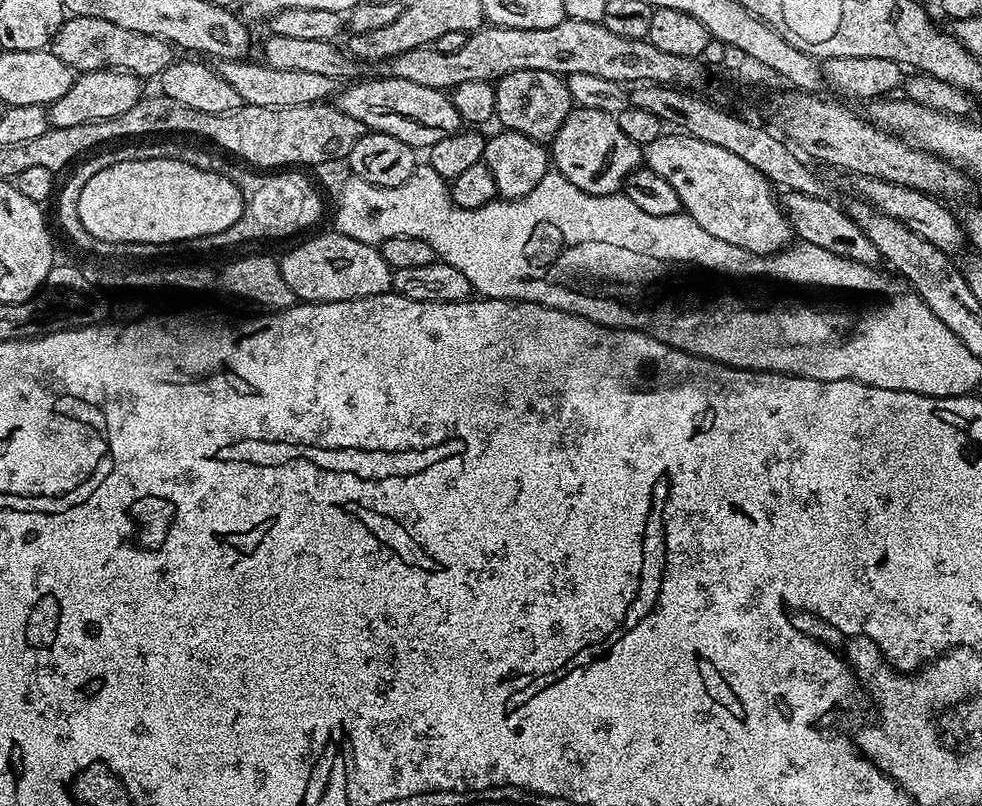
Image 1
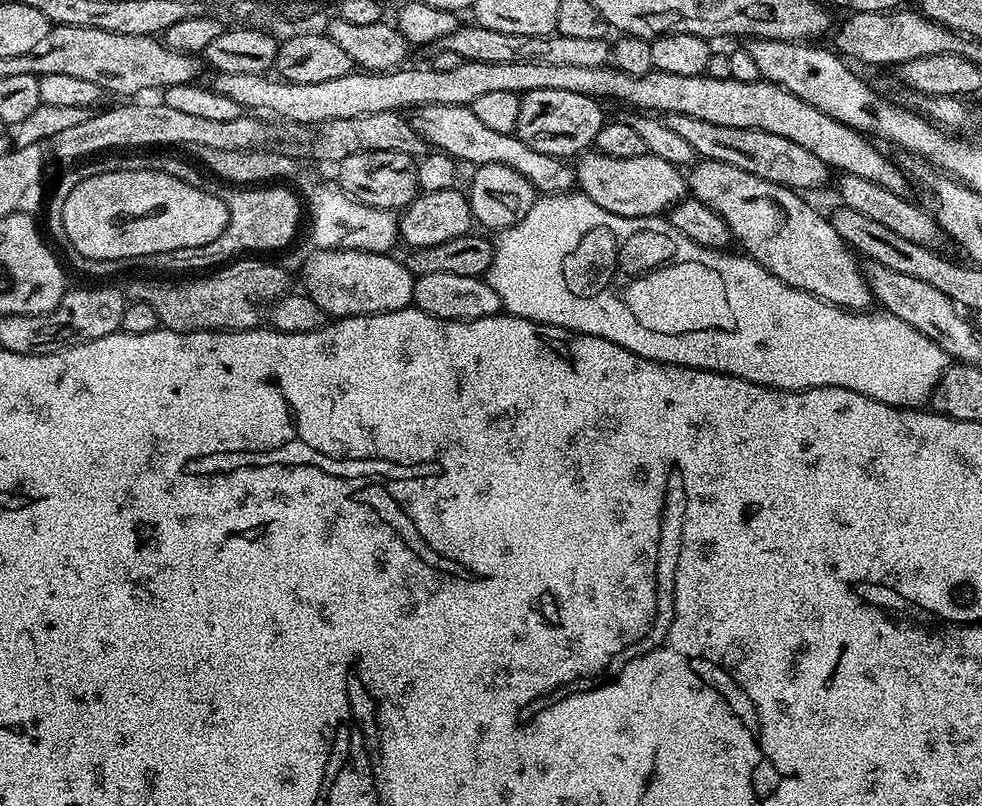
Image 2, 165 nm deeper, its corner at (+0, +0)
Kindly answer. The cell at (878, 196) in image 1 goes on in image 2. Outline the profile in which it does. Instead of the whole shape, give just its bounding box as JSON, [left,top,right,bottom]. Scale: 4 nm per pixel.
[662,114,830,188]

